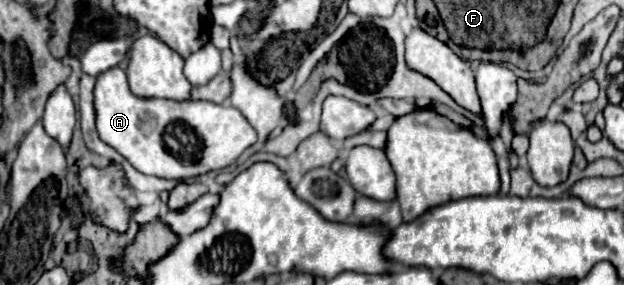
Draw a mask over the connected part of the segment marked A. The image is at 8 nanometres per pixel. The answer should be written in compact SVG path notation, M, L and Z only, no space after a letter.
M120 67L100 73L94 85L96 129L100 139L114 147L146 175L188 181L202 173L234 163L256 141L256 131L246 117L230 107L210 101L168 101L136 97Z

